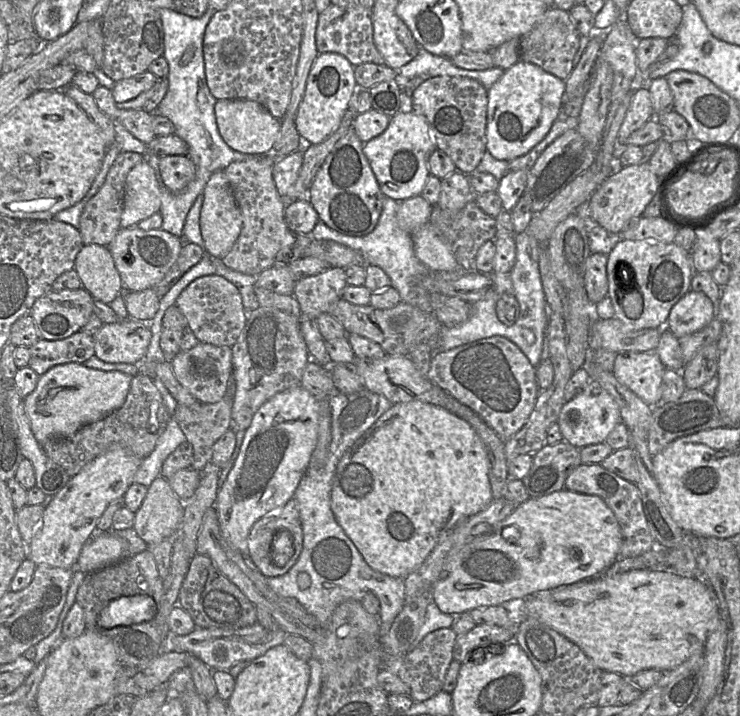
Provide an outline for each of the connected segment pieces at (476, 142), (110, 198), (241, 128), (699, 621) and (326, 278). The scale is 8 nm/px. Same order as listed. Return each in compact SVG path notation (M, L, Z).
M437 76L426 79L411 92L413 112L425 117L438 149L443 150L456 165L456 171L470 174L476 170L486 147L488 95L478 81L461 76Z
M120 152L118 154L104 183L97 193L89 199L81 212L78 230L84 245L98 244L106 247L118 233L124 205L126 176L136 164L144 160L143 155L135 152Z
M220 99L214 106L218 132L223 141L233 150L253 156L272 151L279 135L281 121L261 104L246 99Z
M631 570L610 577L593 577L541 590L523 598L523 617L532 617L575 643L602 671L625 678L642 670L661 672L676 668L694 653L705 652L708 636L720 620L718 598L712 587L676 574Z
M330 266L319 274L298 280L293 295L302 313L317 318L321 313L330 313L347 286L344 268Z

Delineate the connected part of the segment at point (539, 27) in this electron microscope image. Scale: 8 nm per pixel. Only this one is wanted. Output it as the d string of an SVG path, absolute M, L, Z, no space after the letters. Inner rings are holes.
M549 7L532 29L520 38L520 60L535 64L565 81L574 68L573 59L579 44L580 35L570 13Z

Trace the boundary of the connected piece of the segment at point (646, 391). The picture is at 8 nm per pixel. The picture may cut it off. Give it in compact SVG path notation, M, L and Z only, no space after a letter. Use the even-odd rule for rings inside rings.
M655 351L617 353L613 375L647 405L661 401L665 366Z

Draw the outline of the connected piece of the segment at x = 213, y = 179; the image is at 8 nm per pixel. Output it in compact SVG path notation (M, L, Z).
M223 170L212 173L202 194L204 201L200 212L200 232L205 245L205 254L223 258L238 239L242 228L241 212Z

